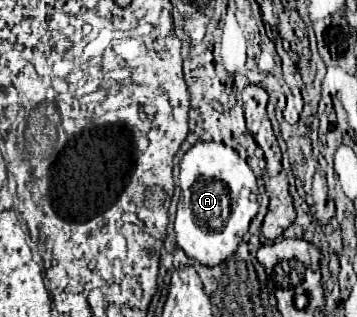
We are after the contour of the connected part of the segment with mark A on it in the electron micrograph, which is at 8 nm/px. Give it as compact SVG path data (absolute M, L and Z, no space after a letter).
M199 140L179 162L181 198L175 218L175 240L193 260L215 266L227 260L239 246L249 222L259 210L259 192L249 164L229 146L215 140Z

